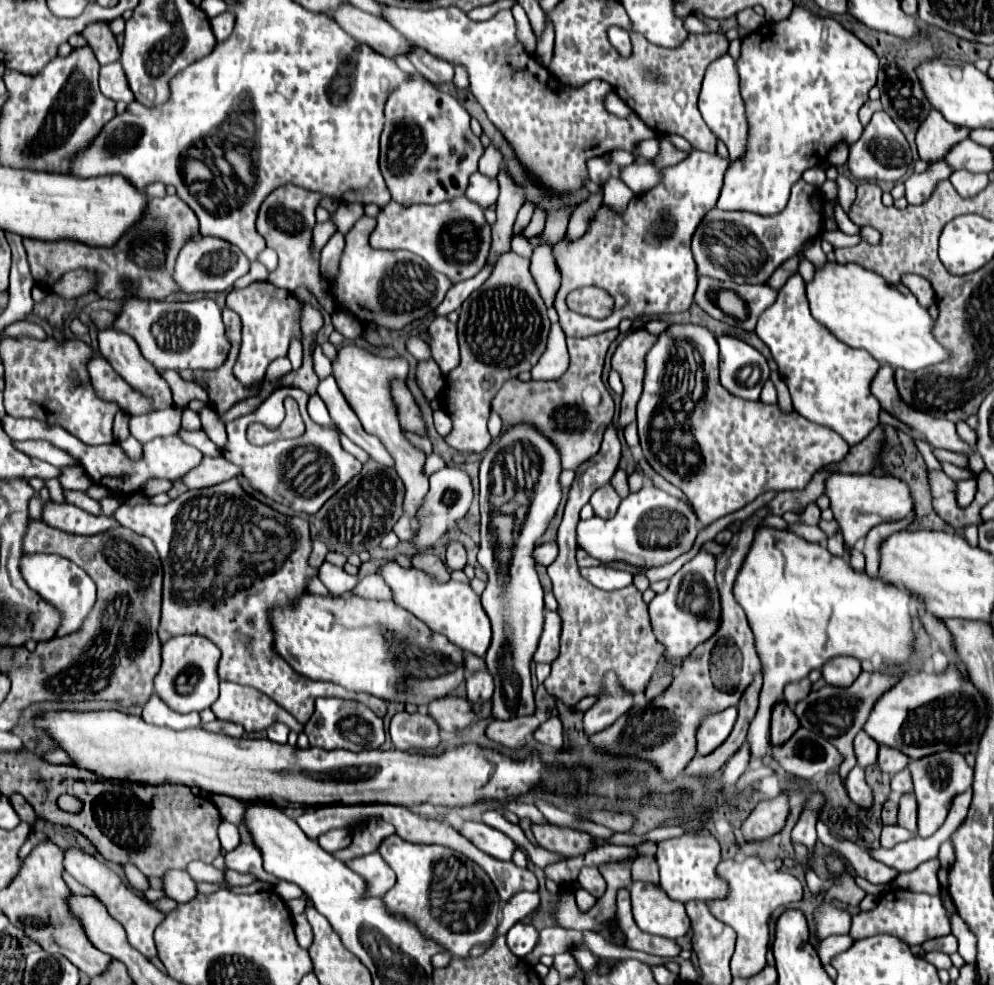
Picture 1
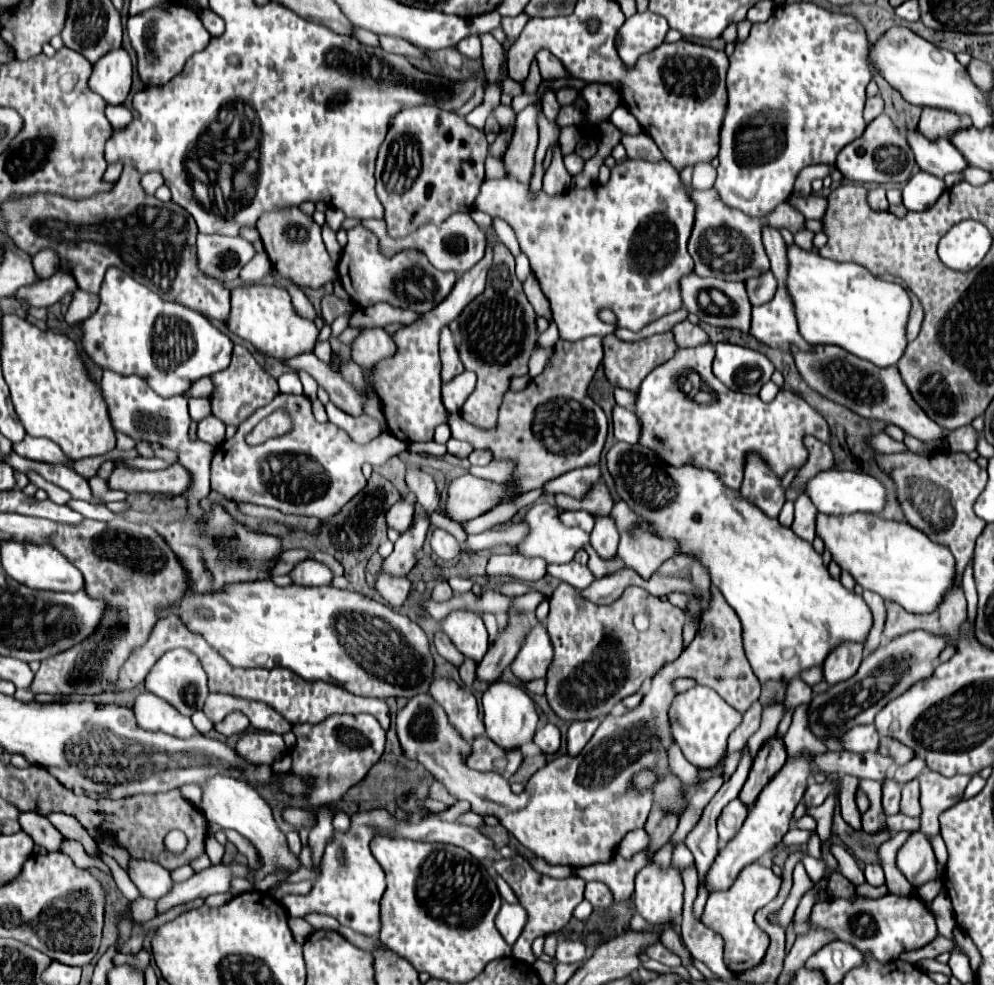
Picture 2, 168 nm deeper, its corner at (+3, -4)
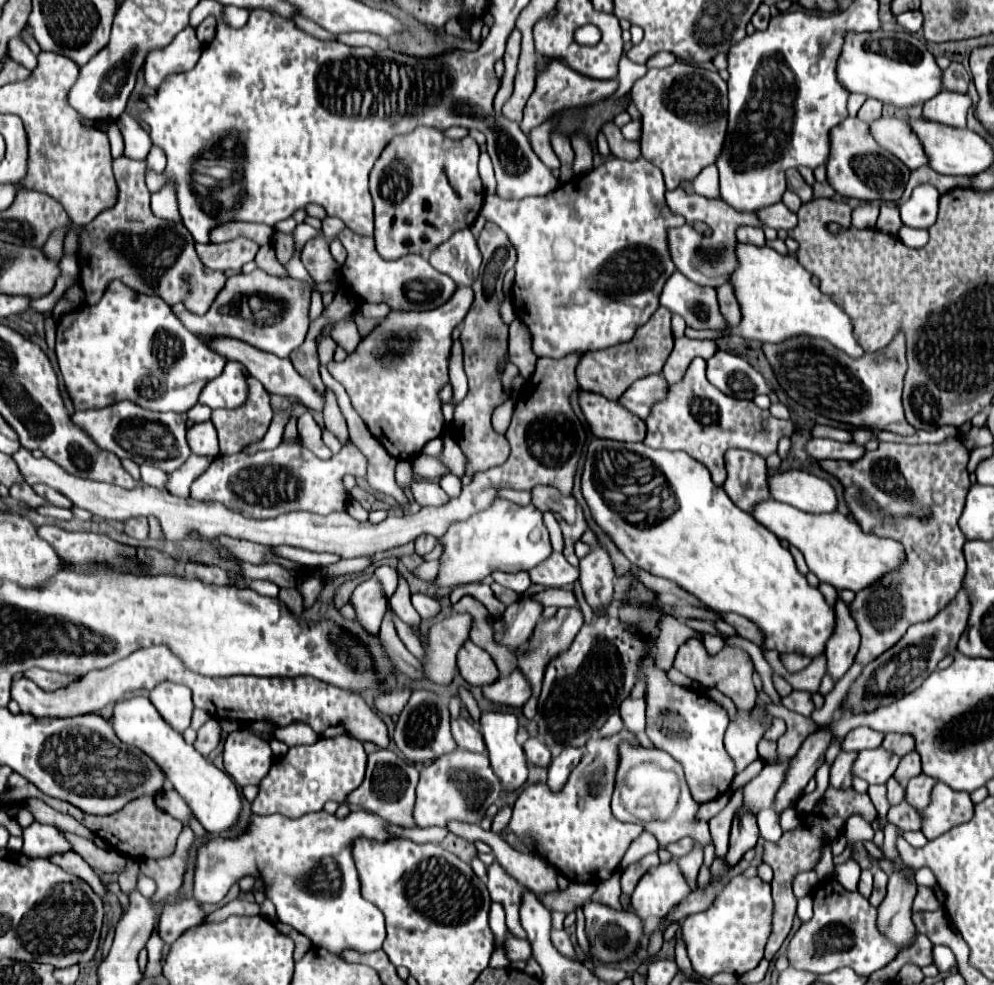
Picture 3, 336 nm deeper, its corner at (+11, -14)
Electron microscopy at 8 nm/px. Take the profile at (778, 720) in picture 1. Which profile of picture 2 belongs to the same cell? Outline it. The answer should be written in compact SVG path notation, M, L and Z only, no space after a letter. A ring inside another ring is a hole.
M777 736L769 738L761 750L757 752L755 760L753 760L753 768L749 772L749 778L741 790L741 802L751 806L753 800L757 798L757 792L761 792L761 788L775 776L775 772L781 770L781 766L785 764L787 754L785 754L785 742Z

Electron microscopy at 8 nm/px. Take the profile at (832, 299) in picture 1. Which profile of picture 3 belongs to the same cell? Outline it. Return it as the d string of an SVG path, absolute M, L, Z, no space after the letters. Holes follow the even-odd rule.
M741 244L735 246L739 266L731 274L729 284L741 308L741 322L731 336L741 336L759 342L783 342L793 334L813 334L833 342L833 346L845 350L849 356L859 358L861 346L853 338L849 316L829 298L823 298L817 286L811 282L811 274L797 262L797 258L783 256L769 246Z

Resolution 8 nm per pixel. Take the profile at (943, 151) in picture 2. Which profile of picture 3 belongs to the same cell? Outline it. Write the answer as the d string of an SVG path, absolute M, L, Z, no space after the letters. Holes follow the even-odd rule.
M881 116L873 122L869 122L869 132L879 146L883 146L891 154L895 154L909 170L927 166L925 152L921 150L917 136L913 136L913 132L909 130L905 120Z

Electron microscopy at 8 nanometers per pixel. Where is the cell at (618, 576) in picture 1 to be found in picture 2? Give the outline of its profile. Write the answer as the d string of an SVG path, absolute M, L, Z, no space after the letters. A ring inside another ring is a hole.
M571 560L569 564L549 564L547 572L551 576L571 584L577 590L585 590L587 586L591 586L591 582L595 582L595 576L591 574L591 570L587 566L581 566L575 560Z

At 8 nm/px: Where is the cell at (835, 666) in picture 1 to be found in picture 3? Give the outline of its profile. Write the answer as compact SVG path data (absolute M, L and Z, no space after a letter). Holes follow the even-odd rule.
M837 600L835 630L833 630L833 634L825 646L827 672L833 676L833 680L839 680L849 670L857 650L859 650L857 626L855 626L855 622L847 610L847 604Z

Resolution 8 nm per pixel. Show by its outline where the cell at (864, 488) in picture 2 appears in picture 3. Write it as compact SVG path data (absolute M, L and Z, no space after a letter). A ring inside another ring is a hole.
M803 470L773 472L767 476L769 494L773 500L795 506L803 512L835 512L837 498L831 484Z

